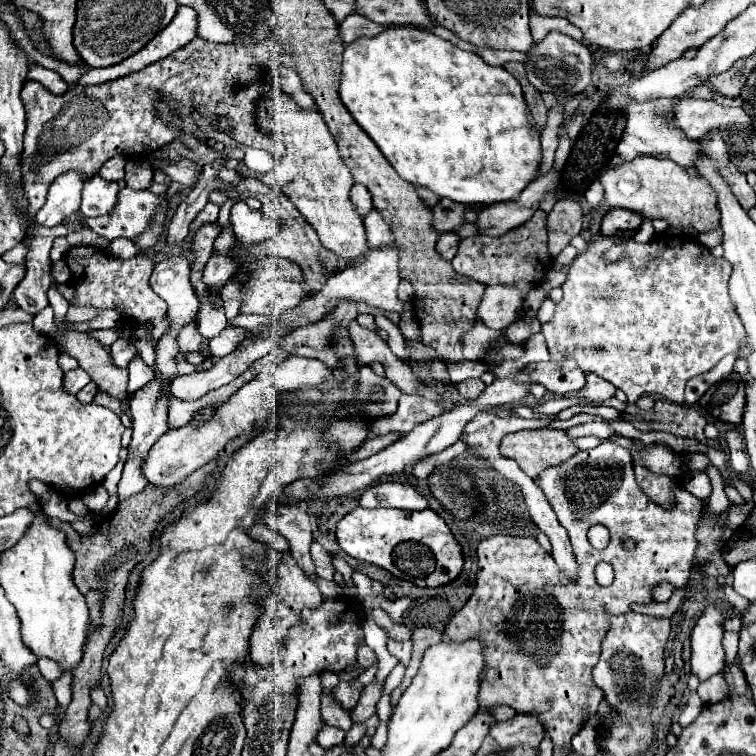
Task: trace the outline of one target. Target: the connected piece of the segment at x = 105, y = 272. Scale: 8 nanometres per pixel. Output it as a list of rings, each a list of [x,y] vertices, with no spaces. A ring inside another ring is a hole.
[[[77,246],[77,248],[69,248],[65,260],[73,272],[73,282],[77,282],[75,298],[73,298],[75,304],[97,306],[97,308],[121,306],[125,316],[131,322],[151,322],[153,324],[153,340],[159,340],[159,336],[167,330],[165,326],[167,324],[165,322],[167,304],[149,288],[149,276],[155,264],[151,258],[133,256],[129,260],[119,260],[101,248]]]

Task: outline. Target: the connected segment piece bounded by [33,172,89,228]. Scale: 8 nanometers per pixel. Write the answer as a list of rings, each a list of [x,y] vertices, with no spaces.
[[[65,172],[65,176],[59,176],[49,186],[47,202],[35,214],[33,220],[37,220],[37,224],[45,224],[47,228],[53,228],[61,224],[67,216],[77,212],[81,202],[81,188],[85,180],[89,180],[89,176],[77,176],[77,172]]]

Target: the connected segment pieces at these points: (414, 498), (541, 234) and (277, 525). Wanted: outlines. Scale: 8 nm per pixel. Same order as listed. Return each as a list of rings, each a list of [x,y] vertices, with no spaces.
[[[379,482],[369,486],[361,498],[361,508],[401,508],[401,510],[425,510],[427,500],[407,482]]]
[[[539,208],[525,224],[505,232],[503,236],[485,236],[479,234],[475,238],[463,238],[459,242],[459,250],[451,260],[457,274],[473,278],[481,284],[515,284],[523,290],[523,296],[529,288],[539,284],[547,270],[551,270],[553,260],[547,252],[547,230],[545,230],[547,214]]]
[[[277,502],[277,504],[271,504],[271,508],[261,516],[261,520],[289,540],[295,562],[309,576],[309,580],[317,584],[321,578],[317,576],[313,558],[309,554],[311,524],[309,524],[309,514],[305,512],[305,508]]]

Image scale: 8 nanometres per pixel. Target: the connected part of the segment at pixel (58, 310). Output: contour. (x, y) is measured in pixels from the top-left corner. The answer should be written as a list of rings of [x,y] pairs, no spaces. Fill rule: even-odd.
[[[51,280],[51,286],[49,286],[49,304],[51,304],[53,310],[55,310],[55,326],[59,326],[59,324],[65,320],[65,314],[67,314],[69,304],[67,304],[67,300],[59,294],[55,280]]]

